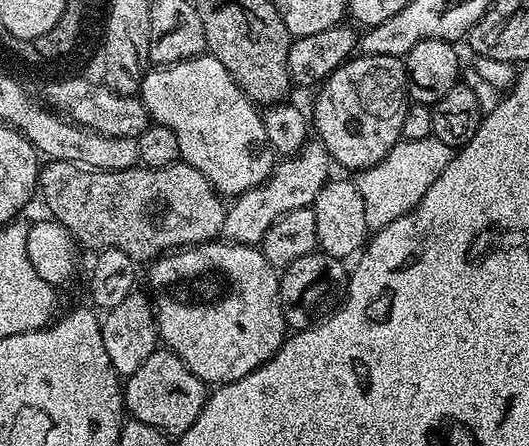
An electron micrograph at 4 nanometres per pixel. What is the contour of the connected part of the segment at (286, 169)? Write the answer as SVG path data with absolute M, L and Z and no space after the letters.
M317 137L307 141L295 155L279 158L273 164L269 177L262 180L259 187L246 190L227 206L222 235L232 243L261 244L264 233L268 233L284 213L314 206L320 189L331 178L330 167L332 160L328 149Z

